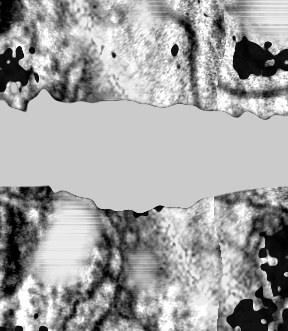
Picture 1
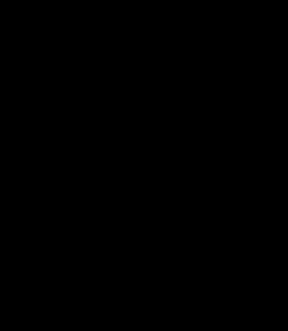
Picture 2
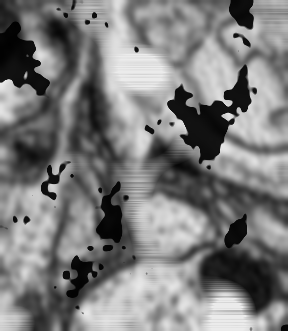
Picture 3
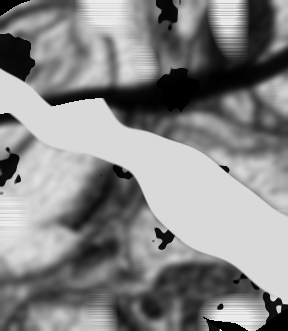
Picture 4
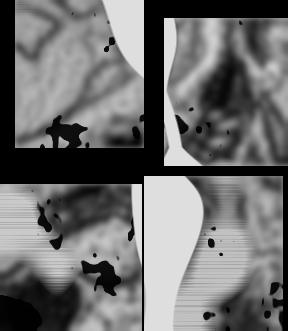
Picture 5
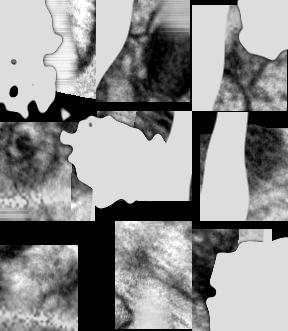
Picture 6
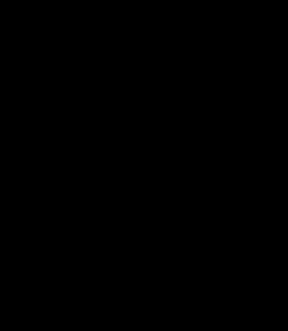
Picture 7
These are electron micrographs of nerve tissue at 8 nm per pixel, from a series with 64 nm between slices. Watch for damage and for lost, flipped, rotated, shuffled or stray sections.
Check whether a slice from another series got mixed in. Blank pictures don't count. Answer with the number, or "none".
none

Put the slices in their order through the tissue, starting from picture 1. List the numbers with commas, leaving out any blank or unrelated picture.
1, 4, 6, 3, 5

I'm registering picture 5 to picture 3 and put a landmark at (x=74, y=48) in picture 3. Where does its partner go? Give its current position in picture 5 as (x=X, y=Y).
(x=248, y=25)

